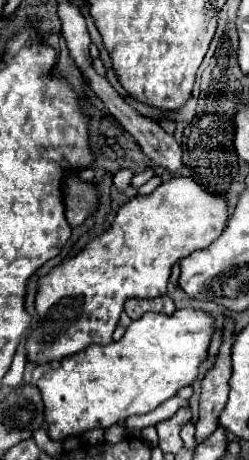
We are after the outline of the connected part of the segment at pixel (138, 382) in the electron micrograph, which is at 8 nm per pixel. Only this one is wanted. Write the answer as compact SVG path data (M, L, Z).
M181 309L173 315L147 313L141 319L133 321L119 341L113 341L109 345L91 345L63 359L57 369L45 371L43 377L37 381L37 387L43 397L43 413L49 439L63 441L71 435L79 435L91 429L109 429L111 425L127 417L147 413L159 407L159 403L175 397L181 387L191 385L197 377L197 367L207 355L213 331L213 319L205 311Z

